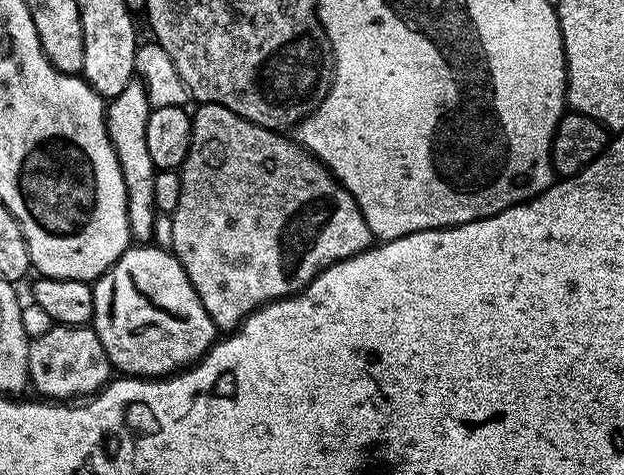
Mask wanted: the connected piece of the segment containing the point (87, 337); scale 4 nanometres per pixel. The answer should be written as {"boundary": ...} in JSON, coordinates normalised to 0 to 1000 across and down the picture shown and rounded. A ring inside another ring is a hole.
{"boundary":[[[82,684],[71,707],[48,714],[45,741],[48,777],[46,811],[61,819],[74,842],[136,842],[155,829],[179,796],[179,773],[160,707],[154,707],[149,684]]]}

